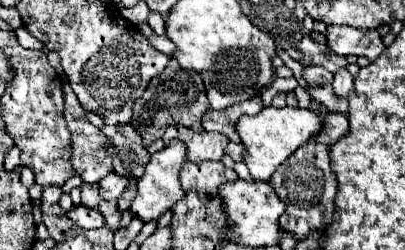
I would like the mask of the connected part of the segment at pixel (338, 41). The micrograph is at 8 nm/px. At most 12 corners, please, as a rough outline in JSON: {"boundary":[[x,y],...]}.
{"boundary":[[329,26],[327,46],[339,56],[375,60],[385,48],[377,30]]}

